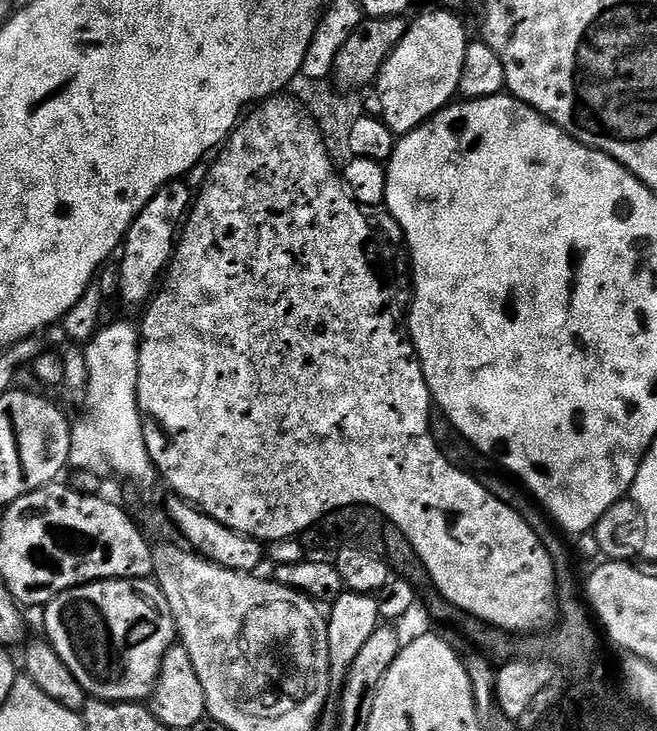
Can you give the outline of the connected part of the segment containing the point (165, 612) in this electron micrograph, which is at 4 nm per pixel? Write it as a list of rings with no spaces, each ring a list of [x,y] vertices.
[[[148,578],[98,580],[95,584],[82,584],[79,588],[59,592],[43,612],[42,624],[52,624],[52,634],[46,638],[48,643],[54,651],[60,648],[58,658],[62,658],[67,667],[72,664],[70,674],[78,678],[89,697],[110,700],[114,704],[144,702],[151,697],[162,658],[178,636],[174,614],[159,583]]]

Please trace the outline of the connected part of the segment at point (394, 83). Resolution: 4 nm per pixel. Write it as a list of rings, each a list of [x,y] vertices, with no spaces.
[[[435,10],[424,12],[413,24],[404,29],[404,37],[396,43],[396,48],[388,55],[384,67],[374,81],[376,96],[380,99],[378,115],[393,134],[413,132],[419,124],[426,123],[431,116],[448,107],[450,101],[457,95],[459,79],[462,76],[463,59],[470,43],[468,32],[452,10]]]

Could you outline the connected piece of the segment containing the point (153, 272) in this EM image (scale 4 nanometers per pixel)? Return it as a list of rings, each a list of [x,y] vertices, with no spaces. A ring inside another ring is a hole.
[[[179,179],[171,184],[163,184],[128,227],[127,237],[122,245],[124,257],[120,260],[120,280],[124,283],[124,296],[132,304],[138,303],[144,295],[147,297],[153,291],[152,283],[161,279],[171,261],[178,229],[194,200],[193,189],[191,192],[184,183],[183,179]]]

